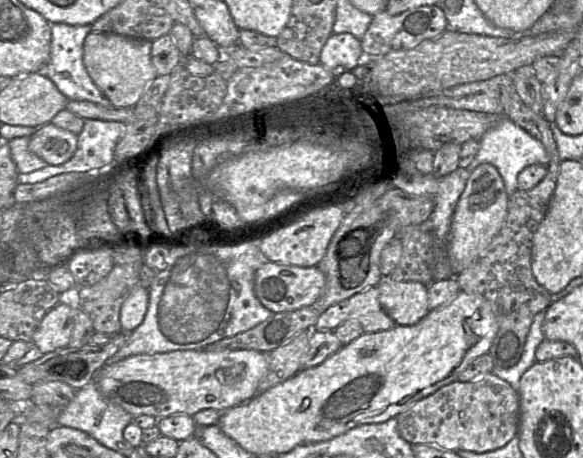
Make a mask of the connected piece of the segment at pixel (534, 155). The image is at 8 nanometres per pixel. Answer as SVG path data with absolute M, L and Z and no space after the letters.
M502 116L502 119L495 127L489 129L481 137L479 142L480 149L478 153L466 168L468 173L472 173L481 164L492 164L501 175L508 196L518 190L518 175L524 168L534 164L547 166L549 163L549 157L543 145L512 120L504 116Z

